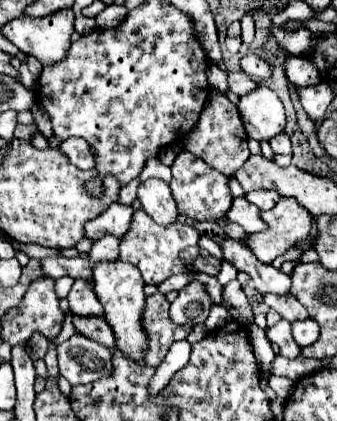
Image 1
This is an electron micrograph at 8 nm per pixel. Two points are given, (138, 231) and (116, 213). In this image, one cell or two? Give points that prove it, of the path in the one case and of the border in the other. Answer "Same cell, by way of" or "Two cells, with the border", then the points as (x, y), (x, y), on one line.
Two cells, with the border (120, 239), (128, 232), (134, 211)

